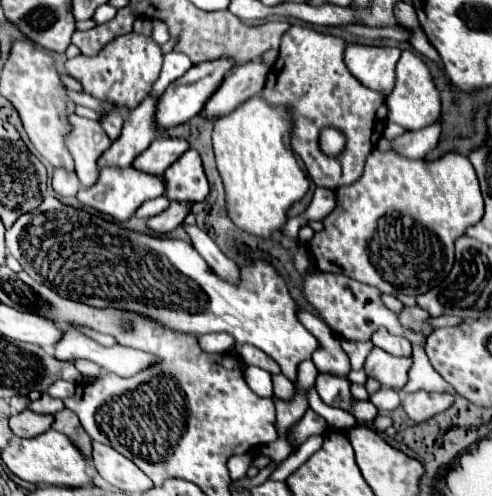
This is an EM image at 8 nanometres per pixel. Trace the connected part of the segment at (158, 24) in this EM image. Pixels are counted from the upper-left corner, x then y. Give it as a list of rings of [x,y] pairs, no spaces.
[[[152,20],[152,37],[158,45],[164,45],[168,39],[170,39],[170,33],[168,33],[168,27],[160,20]]]

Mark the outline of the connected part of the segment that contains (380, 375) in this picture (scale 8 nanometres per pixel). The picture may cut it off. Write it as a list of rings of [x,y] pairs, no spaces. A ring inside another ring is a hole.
[[[374,347],[364,363],[368,377],[376,377],[384,387],[390,389],[400,389],[406,385],[410,367],[412,367],[412,355],[396,357],[382,351],[380,347]]]

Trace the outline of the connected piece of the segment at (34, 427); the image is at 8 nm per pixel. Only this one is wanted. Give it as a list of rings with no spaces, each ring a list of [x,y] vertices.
[[[24,409],[22,413],[16,413],[10,417],[10,429],[18,437],[36,437],[50,429],[54,421],[54,415],[40,415],[30,409]]]

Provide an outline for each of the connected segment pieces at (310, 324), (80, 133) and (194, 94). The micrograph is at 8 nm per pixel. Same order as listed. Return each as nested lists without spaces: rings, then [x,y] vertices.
[[[298,311],[298,319],[310,333],[316,335],[318,339],[318,349],[312,355],[314,365],[318,367],[320,373],[336,373],[336,375],[348,375],[350,373],[350,359],[344,353],[340,345],[340,335],[336,335],[322,319],[308,311]]]
[[[70,115],[70,123],[74,131],[66,137],[66,145],[72,153],[72,159],[74,163],[92,163],[92,177],[96,177],[94,163],[98,163],[100,155],[110,147],[110,139],[96,121]]]
[[[232,57],[226,59],[212,59],[206,63],[198,63],[192,65],[190,71],[186,71],[182,77],[178,77],[174,83],[168,85],[168,89],[160,95],[158,101],[158,111],[156,111],[156,121],[162,129],[180,125],[188,119],[192,119],[194,115],[198,115],[202,111],[202,107],[206,105],[206,99],[210,99],[210,95],[220,87],[222,79],[230,73],[230,69],[236,65],[236,61]]]

